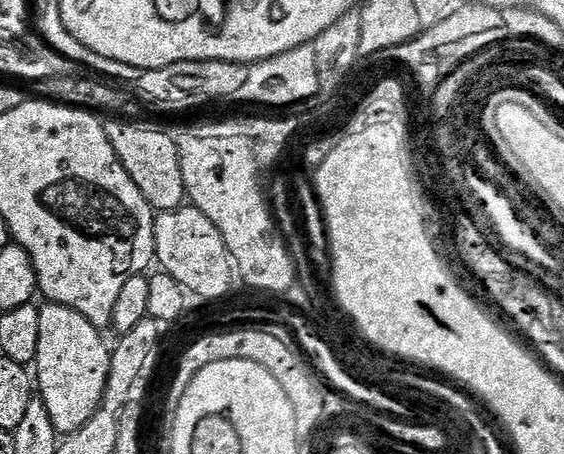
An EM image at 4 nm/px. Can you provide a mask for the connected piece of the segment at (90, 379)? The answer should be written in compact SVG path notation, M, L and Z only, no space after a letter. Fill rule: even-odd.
M55 302L43 305L40 309L40 348L36 352L33 365L36 370L36 390L47 405L52 424L59 435L65 436L79 430L98 411L98 405L106 395L108 372L110 371L111 347L102 343L103 335L80 312Z

